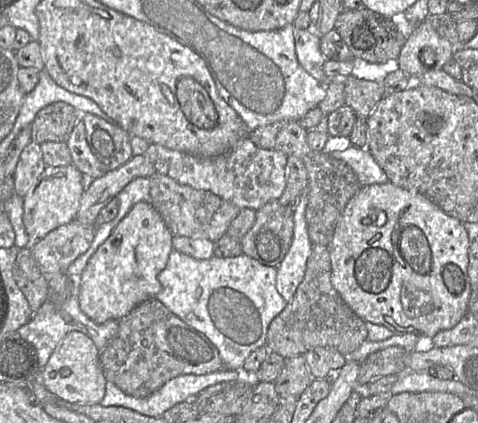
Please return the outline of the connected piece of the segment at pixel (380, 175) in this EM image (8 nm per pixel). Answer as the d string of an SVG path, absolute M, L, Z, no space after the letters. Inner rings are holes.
M350 146L345 150L333 151L330 154L344 161L354 171L362 187L389 182L386 173L366 148Z

